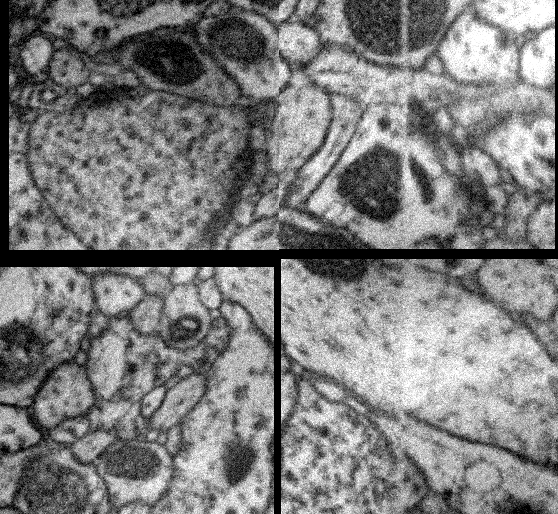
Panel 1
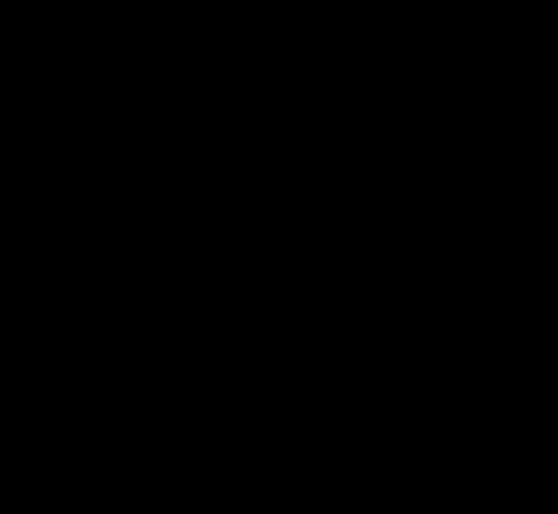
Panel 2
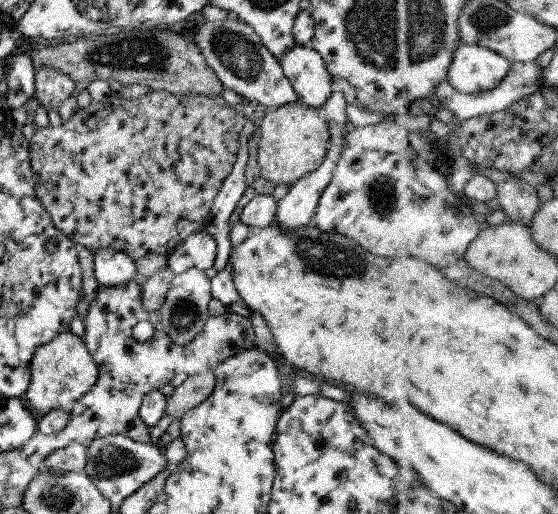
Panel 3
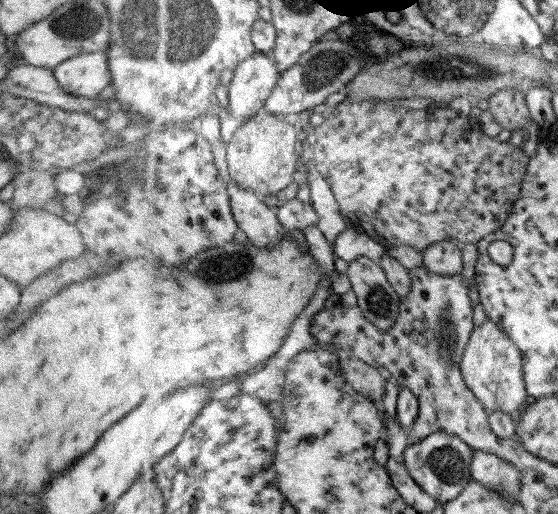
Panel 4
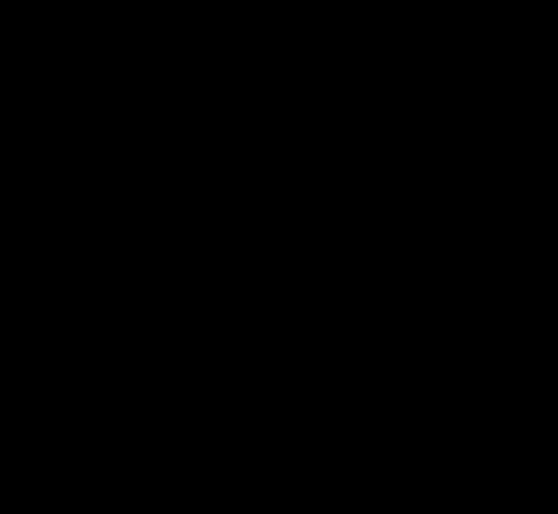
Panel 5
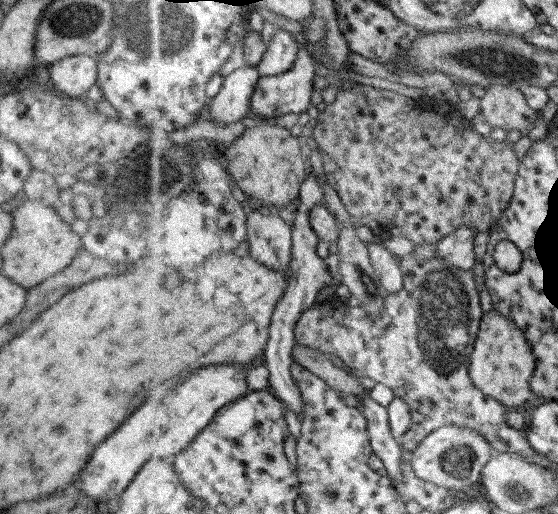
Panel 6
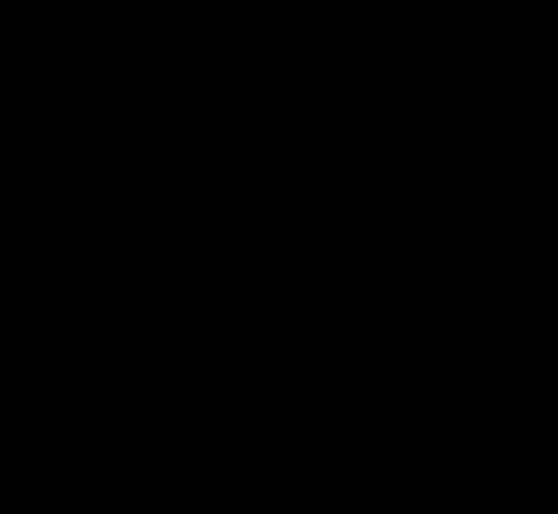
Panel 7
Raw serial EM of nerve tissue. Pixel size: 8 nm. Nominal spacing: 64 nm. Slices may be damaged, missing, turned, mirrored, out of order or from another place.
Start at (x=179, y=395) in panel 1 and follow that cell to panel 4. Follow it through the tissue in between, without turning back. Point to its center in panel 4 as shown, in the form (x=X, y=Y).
(x=365, y=379)

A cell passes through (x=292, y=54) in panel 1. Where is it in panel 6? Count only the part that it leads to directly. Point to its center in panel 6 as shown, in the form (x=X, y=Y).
(x=233, y=102)

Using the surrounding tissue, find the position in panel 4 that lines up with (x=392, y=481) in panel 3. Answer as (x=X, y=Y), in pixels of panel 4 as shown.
(x=155, y=483)

